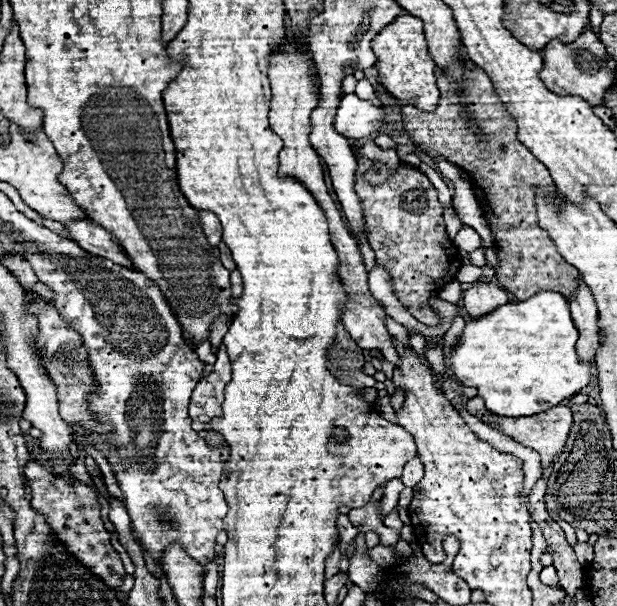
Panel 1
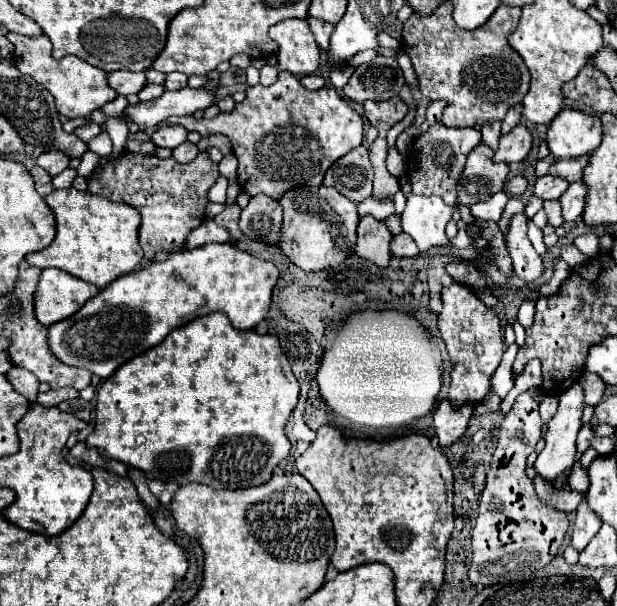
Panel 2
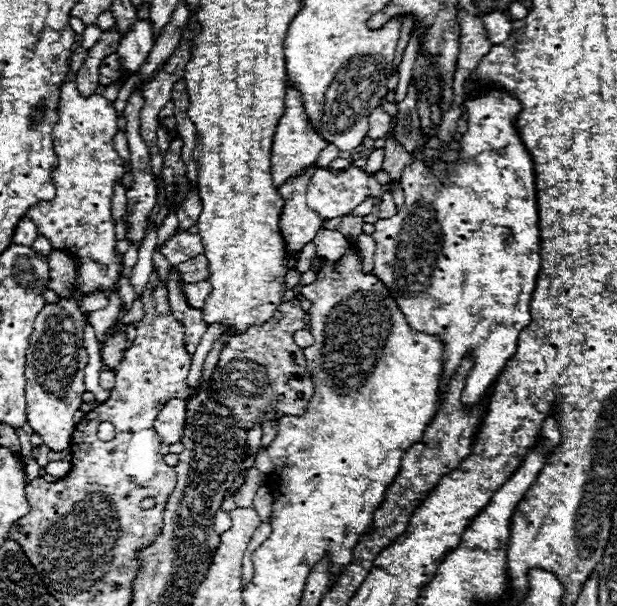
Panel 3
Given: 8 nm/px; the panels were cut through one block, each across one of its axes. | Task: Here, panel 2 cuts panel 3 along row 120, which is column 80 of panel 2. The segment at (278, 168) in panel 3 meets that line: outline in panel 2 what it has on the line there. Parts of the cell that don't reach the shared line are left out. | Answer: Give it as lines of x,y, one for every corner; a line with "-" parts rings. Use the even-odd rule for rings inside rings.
46,268
42,270
34,296
36,318
42,326
52,326
76,314
98,292
98,288
92,288
92,284
72,274
60,272
58,268

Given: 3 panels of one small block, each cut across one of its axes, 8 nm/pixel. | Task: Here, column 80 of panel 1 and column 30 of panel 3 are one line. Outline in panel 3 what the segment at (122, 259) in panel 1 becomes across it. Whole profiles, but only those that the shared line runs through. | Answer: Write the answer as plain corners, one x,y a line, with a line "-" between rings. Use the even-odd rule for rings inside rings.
22,218
14,236
12,236
12,242
14,244
24,244
24,246
32,246
34,240
36,240
38,232
36,232
36,226
30,222
30,218

